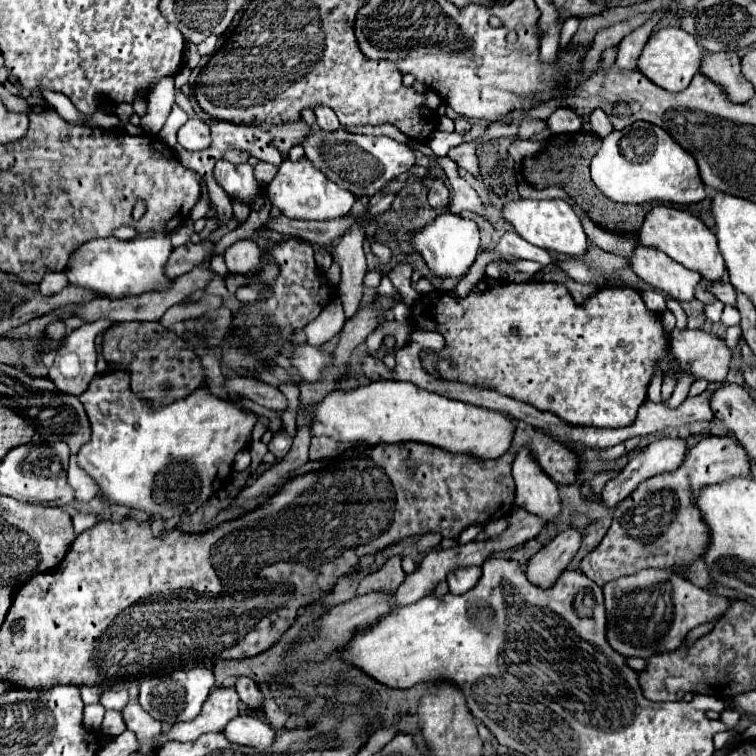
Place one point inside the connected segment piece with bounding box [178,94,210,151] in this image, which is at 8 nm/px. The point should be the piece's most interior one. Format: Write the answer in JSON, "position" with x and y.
{"position":[194,135]}

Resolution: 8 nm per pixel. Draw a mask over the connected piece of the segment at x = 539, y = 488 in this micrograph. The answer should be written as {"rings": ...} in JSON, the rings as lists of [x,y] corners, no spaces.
{"rings":[[[528,445],[516,453],[512,475],[516,481],[516,503],[522,509],[540,515],[546,521],[550,521],[560,511],[556,483],[536,463],[536,457]]]}

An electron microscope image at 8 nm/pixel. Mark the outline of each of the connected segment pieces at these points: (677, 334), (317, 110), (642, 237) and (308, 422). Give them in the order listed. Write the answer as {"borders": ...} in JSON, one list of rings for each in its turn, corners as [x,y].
{"borders":[[[[682,329],[674,331],[674,343],[670,345],[670,355],[676,363],[676,371],[666,371],[664,381],[662,381],[662,399],[668,399],[672,391],[676,389],[678,379],[682,373],[694,375],[694,379],[706,379],[706,381],[724,381],[730,369],[730,351],[724,345],[722,339],[718,339],[712,333],[706,331],[692,331],[692,329]]],[[[316,105],[316,107],[314,107],[314,115],[316,115],[318,125],[320,125],[322,129],[326,129],[326,131],[336,131],[336,129],[340,127],[336,113],[334,113],[332,109],[324,107],[324,105]]],[[[656,205],[646,215],[644,227],[638,231],[638,243],[666,253],[670,259],[684,265],[686,269],[698,271],[702,279],[706,279],[708,283],[718,283],[724,277],[724,259],[718,251],[716,235],[700,219],[696,219],[686,211],[678,211],[666,205]]],[[[378,379],[368,385],[362,385],[350,393],[332,391],[320,403],[306,405],[300,401],[296,416],[298,433],[294,437],[294,445],[290,455],[280,463],[264,471],[250,487],[242,489],[228,505],[240,507],[242,503],[260,497],[266,491],[272,491],[274,485],[284,485],[296,477],[296,469],[308,463],[308,447],[312,437],[330,437],[334,441],[344,443],[364,443],[364,445],[380,445],[380,443],[402,443],[402,441],[420,441],[428,445],[442,447],[450,453],[470,453],[482,459],[496,459],[508,451],[514,421],[504,417],[500,411],[490,411],[484,407],[468,405],[456,399],[448,399],[444,395],[426,391],[410,381],[394,381],[394,379]]]]}

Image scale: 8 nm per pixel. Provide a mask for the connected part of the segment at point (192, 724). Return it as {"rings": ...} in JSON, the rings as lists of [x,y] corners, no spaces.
{"rings":[[[222,687],[222,689],[214,689],[210,691],[200,717],[188,721],[188,723],[176,723],[172,727],[172,731],[160,735],[154,741],[154,747],[162,745],[164,741],[196,741],[200,735],[216,731],[222,733],[224,727],[240,715],[240,699],[236,697],[234,687]]]}

